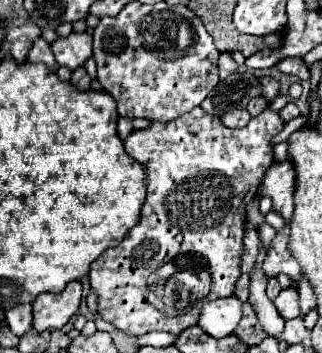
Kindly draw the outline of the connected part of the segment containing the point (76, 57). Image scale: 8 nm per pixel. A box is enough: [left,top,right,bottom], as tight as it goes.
[51,32,91,70]

